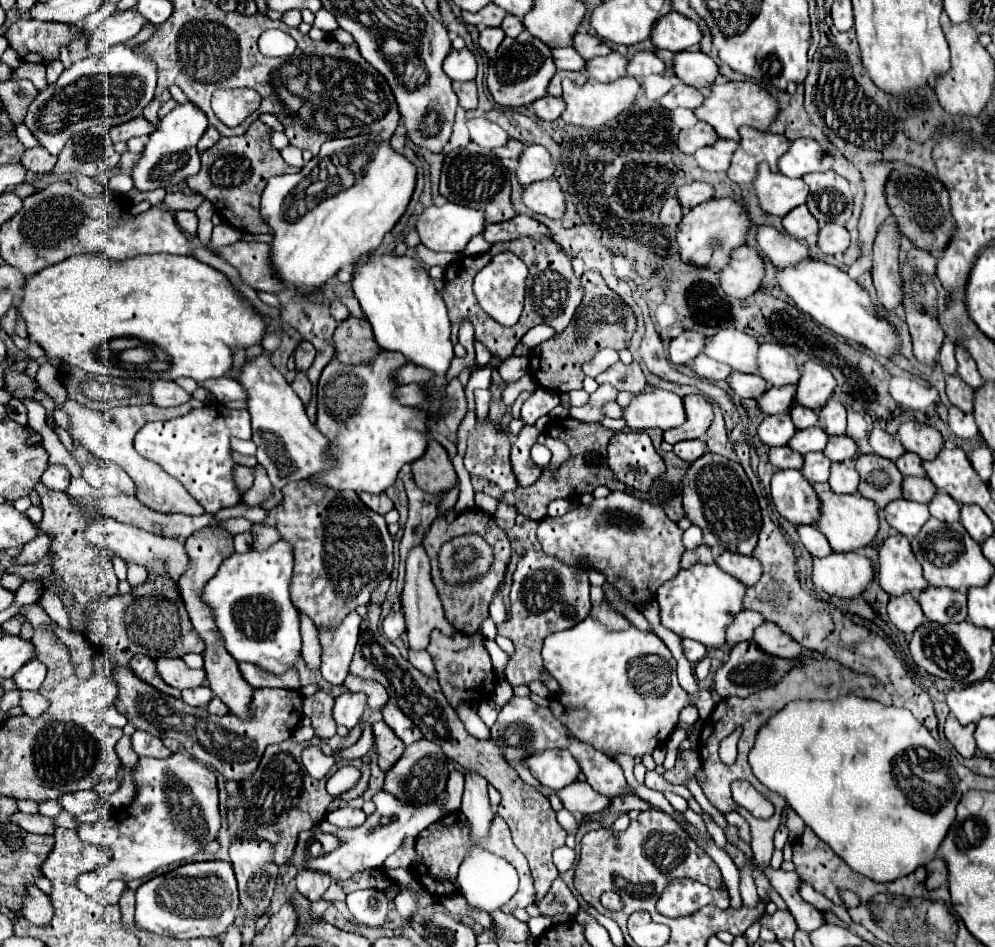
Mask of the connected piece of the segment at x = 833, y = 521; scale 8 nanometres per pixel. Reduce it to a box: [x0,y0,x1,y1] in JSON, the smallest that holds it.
[814,483,878,553]

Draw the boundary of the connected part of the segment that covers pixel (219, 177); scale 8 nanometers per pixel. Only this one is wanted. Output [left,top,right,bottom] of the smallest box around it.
[186,119,300,233]

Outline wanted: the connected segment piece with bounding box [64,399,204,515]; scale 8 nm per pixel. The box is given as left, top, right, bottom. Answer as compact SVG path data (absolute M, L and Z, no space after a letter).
M68 399L66 405L64 405L64 411L72 419L70 435L80 439L82 445L86 445L94 455L98 455L98 457L102 457L110 463L120 465L132 477L132 481L136 483L138 499L144 505L148 505L150 509L158 509L162 513L184 513L184 515L202 515L204 513L202 505L192 495L188 495L188 491L176 479L170 479L170 475L166 471L162 471L152 461L140 457L132 447L134 435L148 421L162 421L162 419L174 419L174 417L180 417L180 415L188 415L192 411L190 403L180 405L180 407L170 407L170 409L162 409L162 407L156 407L156 405L140 405L140 407L130 407L128 405L128 407L114 407L112 411L102 413L102 411L86 409L86 407L78 405L76 401Z

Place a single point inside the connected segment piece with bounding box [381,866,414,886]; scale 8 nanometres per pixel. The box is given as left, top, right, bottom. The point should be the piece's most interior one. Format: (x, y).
(403, 876)

